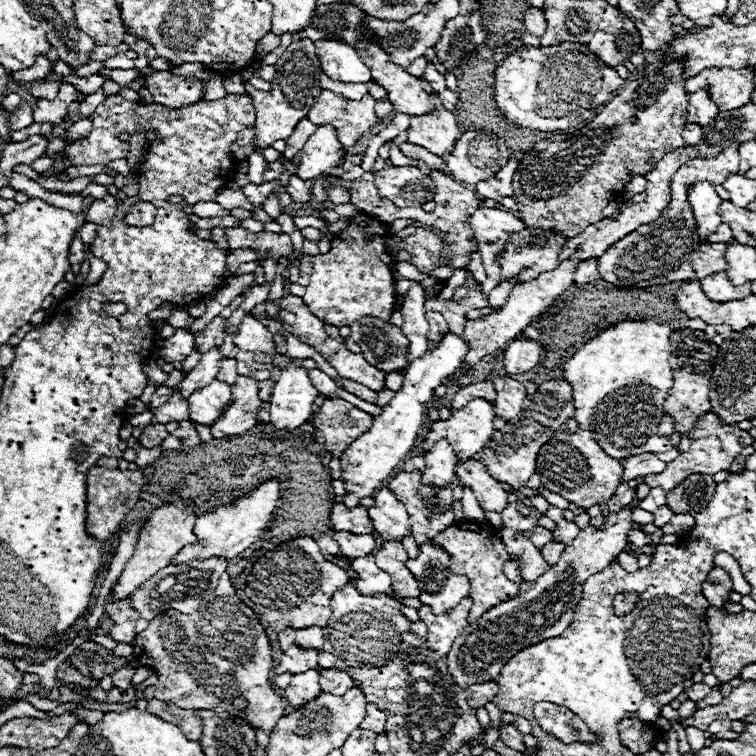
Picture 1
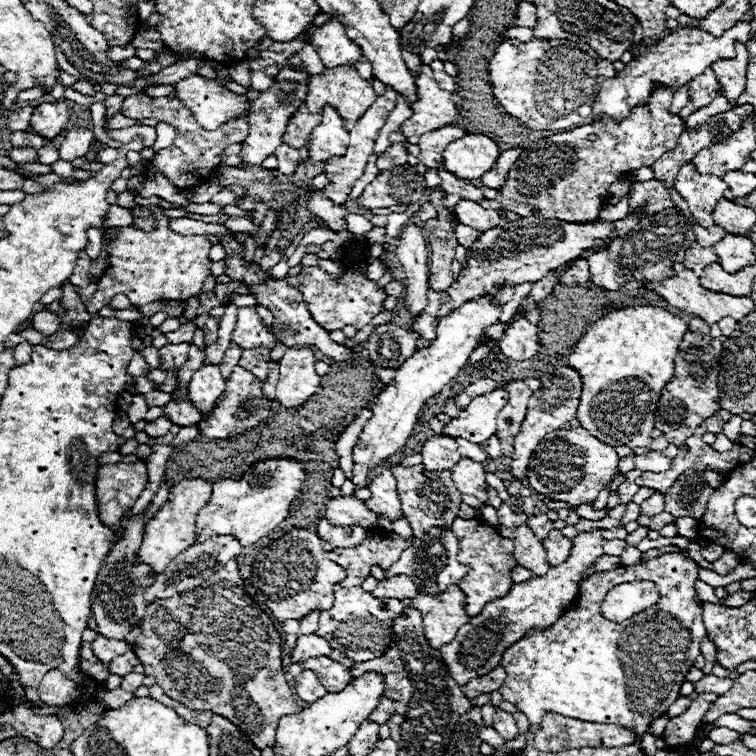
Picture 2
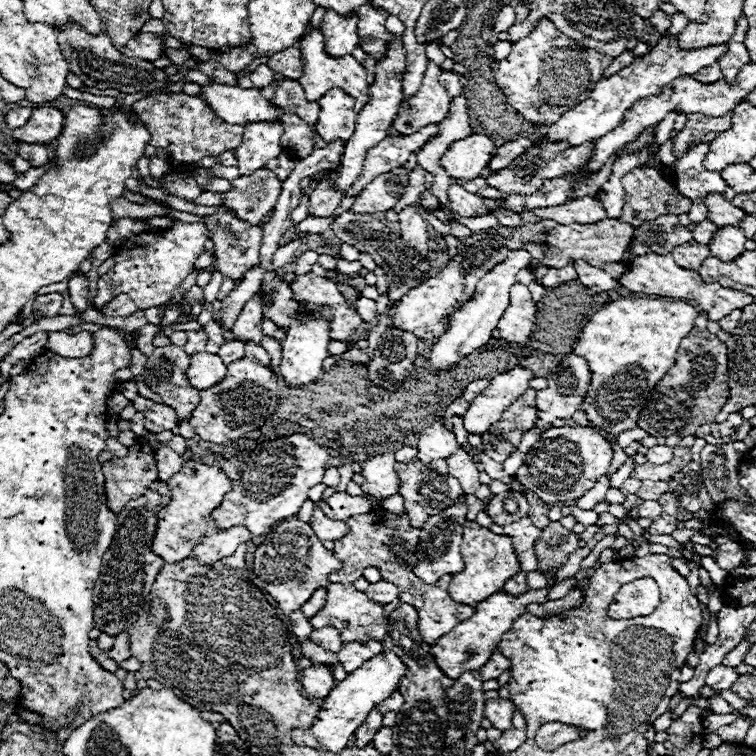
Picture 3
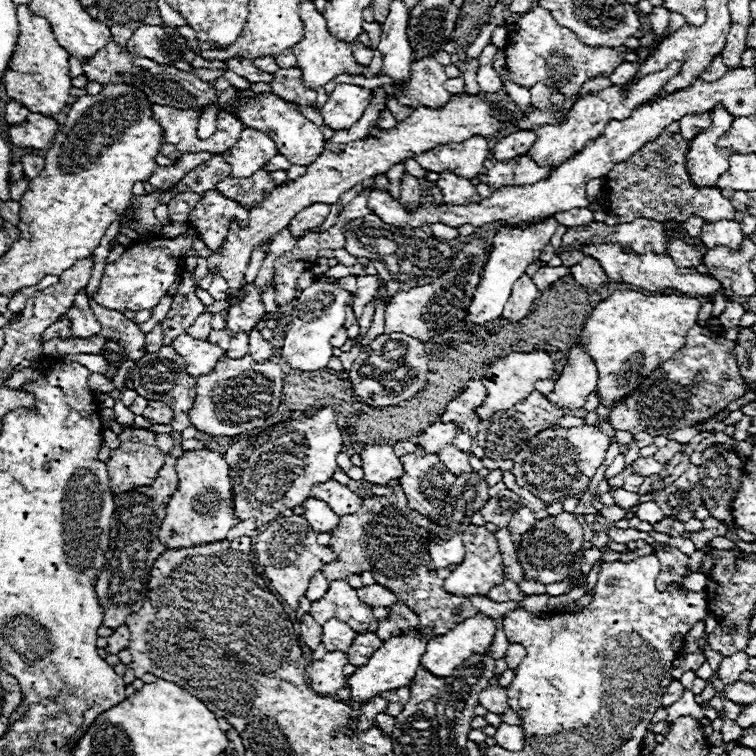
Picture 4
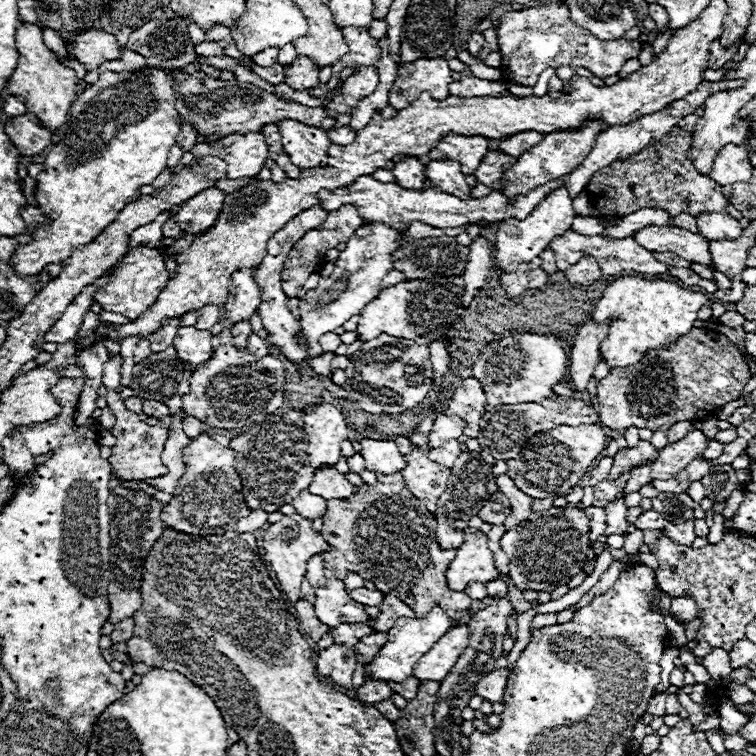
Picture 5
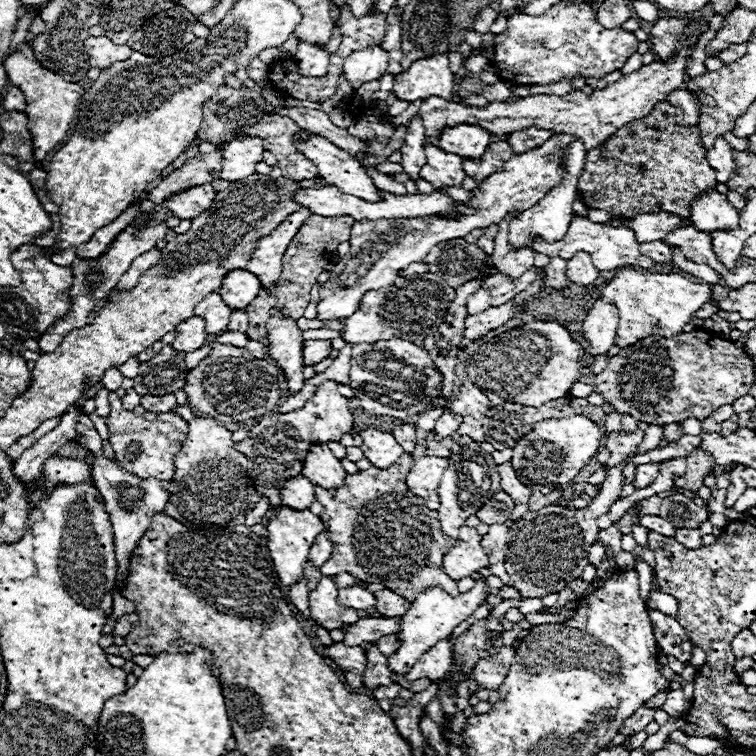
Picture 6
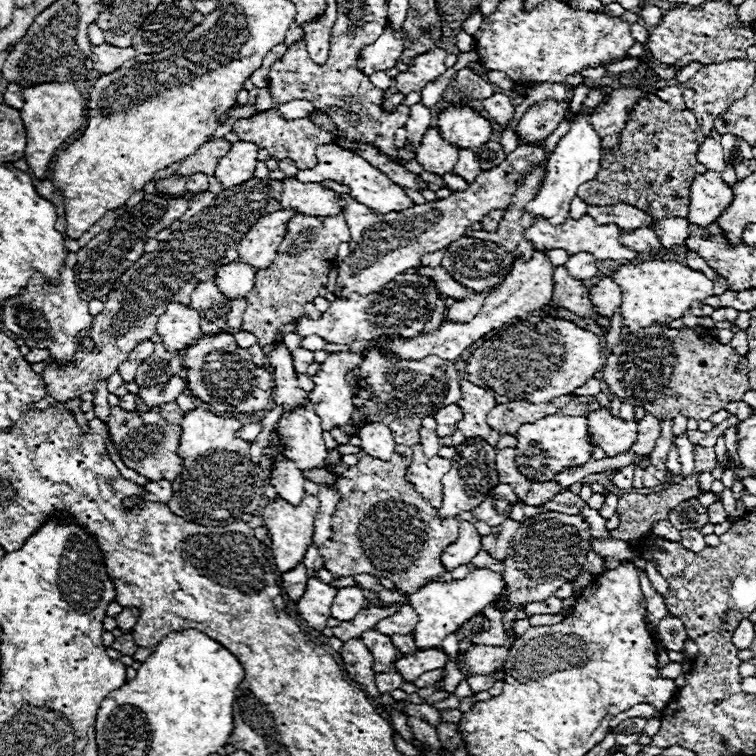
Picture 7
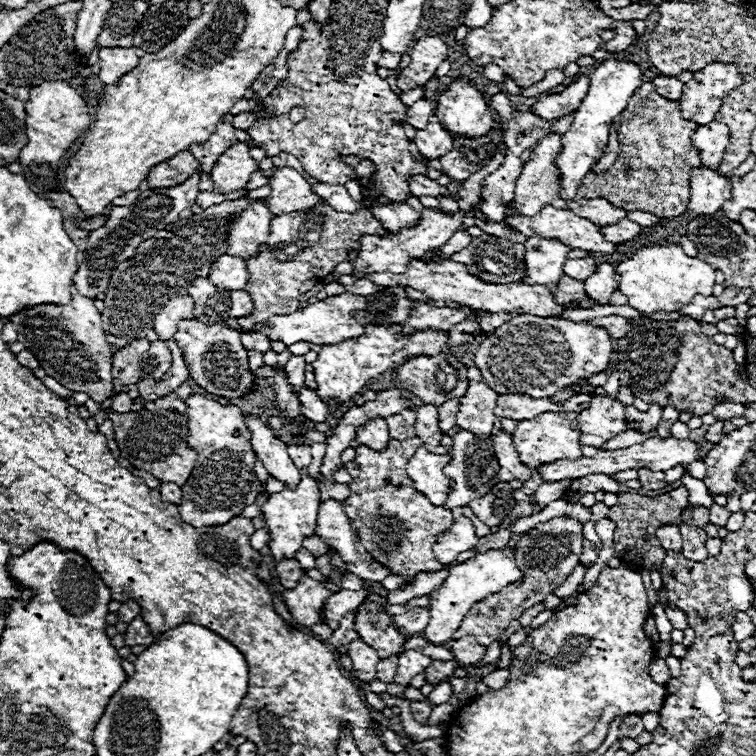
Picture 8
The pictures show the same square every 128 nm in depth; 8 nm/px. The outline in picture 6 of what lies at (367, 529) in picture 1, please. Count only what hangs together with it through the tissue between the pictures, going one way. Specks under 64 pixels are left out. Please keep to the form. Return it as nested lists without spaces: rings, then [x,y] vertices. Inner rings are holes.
[[[316,446],[304,460],[304,472],[302,472],[314,486],[332,490],[344,486],[346,472],[340,464],[340,460],[328,450],[328,446]]]

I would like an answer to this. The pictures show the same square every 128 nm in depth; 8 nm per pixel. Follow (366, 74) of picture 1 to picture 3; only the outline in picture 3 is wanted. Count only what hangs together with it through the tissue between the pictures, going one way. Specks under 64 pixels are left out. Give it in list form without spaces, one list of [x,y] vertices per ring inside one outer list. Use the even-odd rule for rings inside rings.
[[[326,10],[322,20],[322,34],[326,42],[326,54],[328,56],[346,56],[352,54],[358,46],[358,28],[356,18],[352,16],[340,16],[334,10]]]

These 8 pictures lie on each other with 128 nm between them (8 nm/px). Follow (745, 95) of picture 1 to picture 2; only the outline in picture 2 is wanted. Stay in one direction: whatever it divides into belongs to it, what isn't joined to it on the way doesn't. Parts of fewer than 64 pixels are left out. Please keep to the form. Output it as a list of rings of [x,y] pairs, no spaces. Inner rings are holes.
[[[736,54],[736,60],[718,60],[712,64],[712,70],[720,82],[722,96],[728,98],[730,104],[736,104],[738,96],[744,92],[746,86],[746,66],[748,54]],[[686,84],[684,88],[678,88],[678,90],[674,92],[670,112],[672,112],[672,114],[676,114],[680,108],[684,108],[684,106],[686,106],[686,102],[688,102],[688,84]]]

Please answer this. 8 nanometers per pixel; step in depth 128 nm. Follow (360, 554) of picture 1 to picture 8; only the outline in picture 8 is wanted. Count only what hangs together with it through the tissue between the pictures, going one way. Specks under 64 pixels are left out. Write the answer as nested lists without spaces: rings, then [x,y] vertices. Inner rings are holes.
[[[246,414],[244,420],[252,432],[252,448],[262,460],[268,474],[294,490],[300,484],[300,470],[288,456],[288,446],[282,440],[274,438],[272,430],[258,416]]]

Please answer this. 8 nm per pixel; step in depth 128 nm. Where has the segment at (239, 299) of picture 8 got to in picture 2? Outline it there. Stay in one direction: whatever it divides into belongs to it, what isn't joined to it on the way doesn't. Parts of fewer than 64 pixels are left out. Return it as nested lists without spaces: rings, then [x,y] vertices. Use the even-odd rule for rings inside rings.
[[[234,346],[234,348],[228,348],[228,352],[224,354],[224,360],[220,364],[220,372],[224,376],[224,380],[230,378],[230,374],[234,372],[234,368],[238,366],[238,360],[240,360],[240,348]]]

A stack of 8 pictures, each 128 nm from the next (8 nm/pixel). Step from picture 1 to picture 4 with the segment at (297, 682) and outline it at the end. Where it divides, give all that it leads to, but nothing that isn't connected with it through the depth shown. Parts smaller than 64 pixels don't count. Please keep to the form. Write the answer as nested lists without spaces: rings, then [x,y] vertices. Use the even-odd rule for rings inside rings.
[[[328,652],[322,660],[312,662],[306,668],[310,688],[324,696],[338,692],[346,684],[346,674],[344,674],[346,664],[348,662],[344,652]]]

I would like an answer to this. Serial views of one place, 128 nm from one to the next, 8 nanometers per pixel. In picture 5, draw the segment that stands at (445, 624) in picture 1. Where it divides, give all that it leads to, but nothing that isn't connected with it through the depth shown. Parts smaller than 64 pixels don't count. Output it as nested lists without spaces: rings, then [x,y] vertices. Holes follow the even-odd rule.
[[[400,472],[392,476],[378,474],[378,484],[356,488],[352,500],[328,500],[322,538],[330,544],[330,552],[326,552],[324,558],[326,580],[344,580],[348,572],[358,572],[362,578],[372,580],[382,592],[408,604],[418,618],[434,606],[456,612],[448,614],[454,626],[468,624],[474,618],[470,612],[472,600],[462,592],[450,590],[446,584],[446,570],[456,550],[440,550],[436,544],[436,518],[408,492]],[[390,542],[404,542],[404,546]]]

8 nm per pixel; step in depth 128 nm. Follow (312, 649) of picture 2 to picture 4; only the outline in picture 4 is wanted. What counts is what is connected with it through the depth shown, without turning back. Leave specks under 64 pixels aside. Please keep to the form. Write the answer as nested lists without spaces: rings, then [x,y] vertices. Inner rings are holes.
[[[328,620],[322,626],[322,644],[326,646],[328,652],[346,652],[354,638],[356,632],[340,620]]]

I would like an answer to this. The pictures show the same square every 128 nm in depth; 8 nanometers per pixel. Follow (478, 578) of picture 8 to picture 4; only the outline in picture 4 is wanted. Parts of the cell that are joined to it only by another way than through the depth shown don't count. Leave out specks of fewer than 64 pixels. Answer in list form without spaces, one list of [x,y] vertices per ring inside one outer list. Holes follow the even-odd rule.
[[[420,630],[414,634],[400,634],[400,636],[386,640],[380,646],[380,650],[376,650],[364,666],[356,668],[356,672],[348,676],[346,688],[350,690],[350,698],[358,704],[366,704],[368,700],[384,694],[386,690],[408,686],[416,674],[416,668],[420,666],[420,658],[426,652],[426,644],[428,644],[428,634]]]

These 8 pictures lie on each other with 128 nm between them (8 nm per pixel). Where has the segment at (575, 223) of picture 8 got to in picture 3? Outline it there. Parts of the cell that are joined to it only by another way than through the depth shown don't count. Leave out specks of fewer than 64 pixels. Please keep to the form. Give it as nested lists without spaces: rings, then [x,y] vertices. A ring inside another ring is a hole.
[[[654,254],[652,256],[642,256],[642,258],[636,258],[634,264],[632,264],[632,270],[620,278],[620,284],[632,292],[642,292],[642,294],[656,294],[656,296],[662,296],[662,298],[674,298],[674,300],[682,300],[682,302],[688,302],[688,300],[694,300],[696,306],[708,314],[708,320],[712,322],[718,322],[722,320],[724,316],[728,316],[732,310],[742,310],[744,306],[752,304],[754,298],[746,292],[740,292],[740,290],[732,290],[732,288],[724,288],[716,282],[702,282],[700,274],[694,272],[694,270],[686,270],[682,266],[678,266],[672,258],[672,254]]]

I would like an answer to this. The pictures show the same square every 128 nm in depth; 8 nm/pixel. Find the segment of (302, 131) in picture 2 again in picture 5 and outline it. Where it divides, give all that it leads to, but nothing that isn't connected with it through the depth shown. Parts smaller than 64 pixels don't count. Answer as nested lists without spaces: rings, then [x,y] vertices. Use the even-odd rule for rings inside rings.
[[[298,56],[292,64],[286,66],[286,80],[284,80],[292,90],[310,90],[314,88],[318,80],[318,68],[308,60],[306,56]]]

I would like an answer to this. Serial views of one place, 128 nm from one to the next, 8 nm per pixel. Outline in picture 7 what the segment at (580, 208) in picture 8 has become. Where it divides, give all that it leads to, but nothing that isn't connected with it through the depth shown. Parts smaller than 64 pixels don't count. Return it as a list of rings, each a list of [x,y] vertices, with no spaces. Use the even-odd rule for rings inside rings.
[[[626,204],[616,206],[588,206],[588,216],[592,216],[598,224],[618,224],[624,230],[636,228],[654,228],[654,218],[646,212],[630,208]]]

